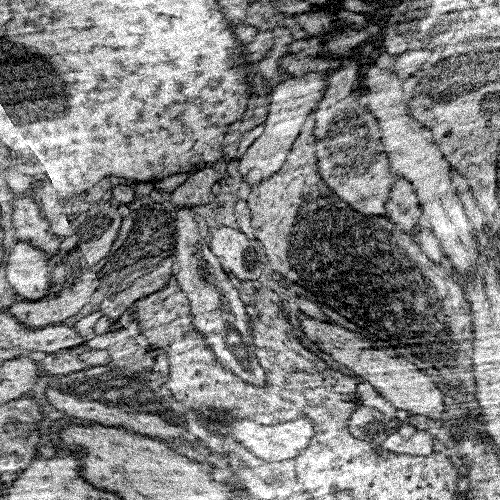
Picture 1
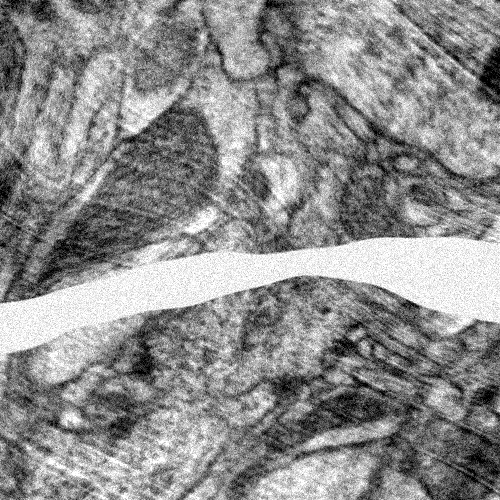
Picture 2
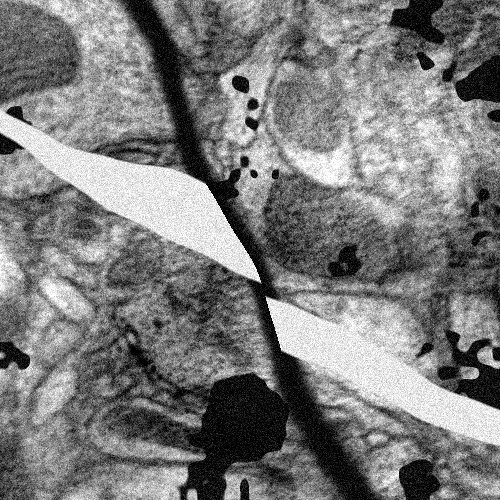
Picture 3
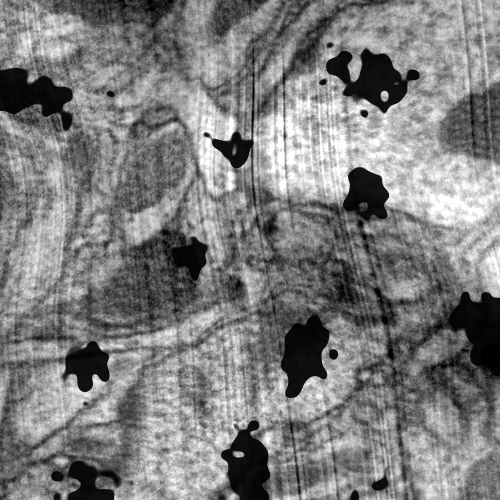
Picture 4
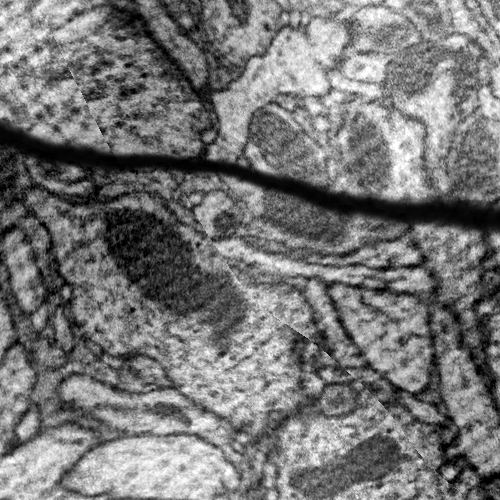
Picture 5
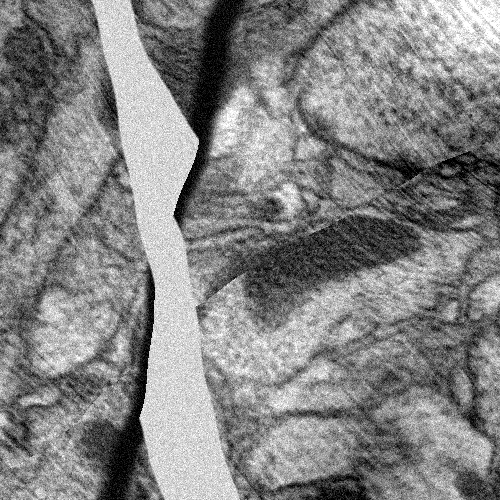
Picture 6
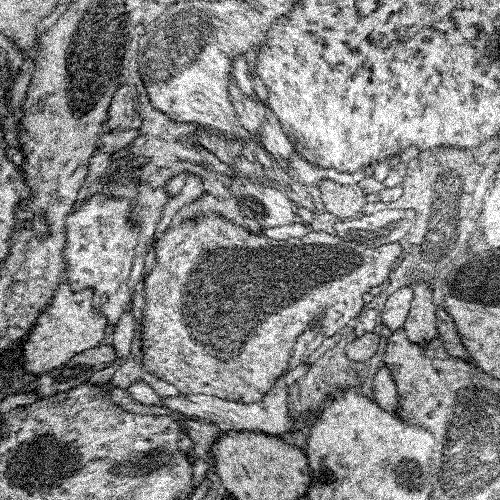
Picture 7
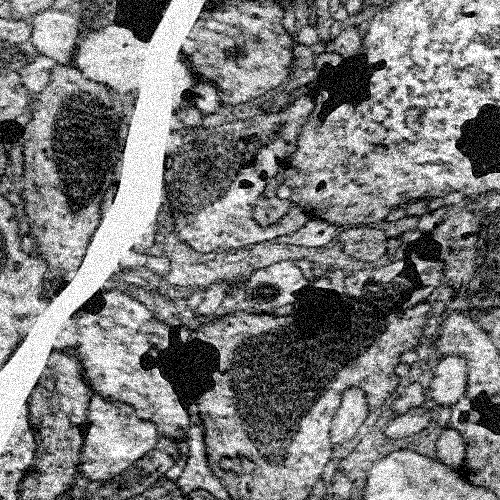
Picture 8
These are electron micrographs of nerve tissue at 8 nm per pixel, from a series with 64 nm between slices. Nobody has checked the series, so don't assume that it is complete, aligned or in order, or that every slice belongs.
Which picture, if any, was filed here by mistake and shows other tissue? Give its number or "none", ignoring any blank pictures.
none

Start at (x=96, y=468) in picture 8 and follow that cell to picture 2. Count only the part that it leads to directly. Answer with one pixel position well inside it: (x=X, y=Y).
(x=83, y=335)

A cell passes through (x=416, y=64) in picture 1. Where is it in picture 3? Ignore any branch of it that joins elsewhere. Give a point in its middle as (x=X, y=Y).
(x=355, y=22)

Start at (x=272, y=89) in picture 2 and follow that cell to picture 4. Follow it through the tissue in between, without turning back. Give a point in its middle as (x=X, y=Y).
(x=242, y=199)

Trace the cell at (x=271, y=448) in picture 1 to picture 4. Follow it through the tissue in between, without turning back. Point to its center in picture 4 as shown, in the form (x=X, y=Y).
(x=270, y=443)

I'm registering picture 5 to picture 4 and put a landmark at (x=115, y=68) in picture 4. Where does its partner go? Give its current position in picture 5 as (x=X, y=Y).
(x=320, y=50)

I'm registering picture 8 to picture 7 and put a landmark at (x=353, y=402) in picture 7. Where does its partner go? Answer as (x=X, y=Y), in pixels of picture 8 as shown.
(x=416, y=467)

